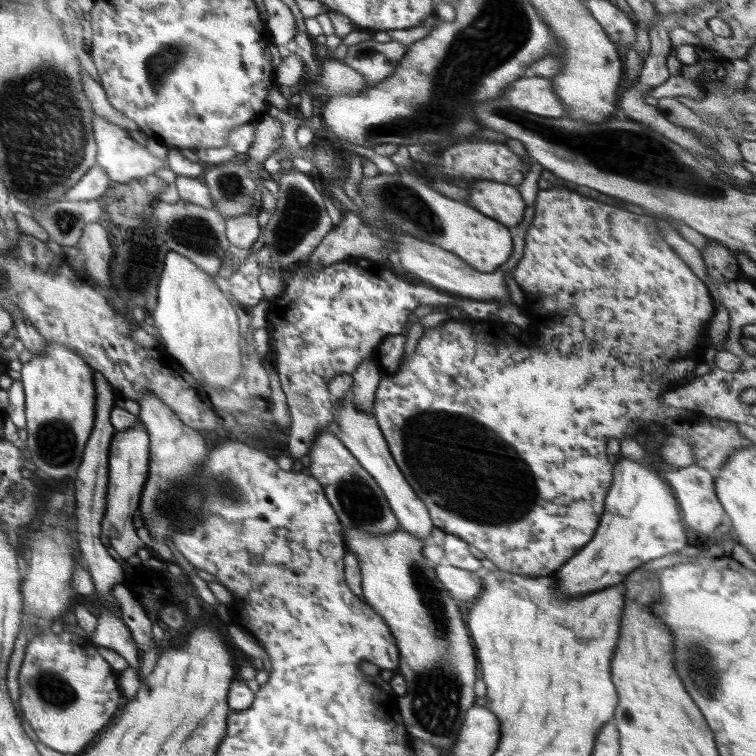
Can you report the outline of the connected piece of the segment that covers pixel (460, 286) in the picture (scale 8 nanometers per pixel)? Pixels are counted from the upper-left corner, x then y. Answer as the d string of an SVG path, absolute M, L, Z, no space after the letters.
M535 203L532 204L532 210L528 210L528 212L526 212L526 209L524 210L522 222L512 229L513 252L508 261L494 272L482 273L478 270L473 270L467 263L464 263L454 254L447 252L447 250L405 234L395 236L396 253L398 253L398 258L400 258L400 264L397 268L406 269L414 273L414 275L421 278L421 282L432 285L435 289L440 288L440 290L448 290L448 292L468 294L470 298L478 298L478 300L512 302L504 276L506 276L506 272L513 270L522 259L522 256L524 256L524 247L526 246L525 235L534 219L535 210Z

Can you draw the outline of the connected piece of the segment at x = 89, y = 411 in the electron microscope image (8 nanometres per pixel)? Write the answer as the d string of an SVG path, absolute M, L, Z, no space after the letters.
M47 341L47 350L23 364L19 380L25 391L27 449L37 472L45 477L73 477L94 428L96 389L93 368L65 344Z

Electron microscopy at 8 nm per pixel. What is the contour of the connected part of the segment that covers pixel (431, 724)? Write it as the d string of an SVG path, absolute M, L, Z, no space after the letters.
M351 528L347 530L345 546L347 550L349 550L357 560L358 564L358 573L361 575L361 585L362 592L365 598L365 602L370 605L378 616L381 616L384 619L384 622L390 628L390 632L392 636L396 639L396 646L398 647L400 658L399 658L399 666L397 668L397 672L404 676L404 680L406 680L406 686L408 686L408 692L400 698L400 714L402 714L402 720L404 720L404 724L406 727L406 733L410 734L411 737L414 737L418 740L422 740L424 742L428 742L431 746L438 749L441 753L443 750L450 750L452 752L452 748L454 748L454 744L456 744L456 740L458 740L458 734L460 732L461 726L463 725L465 714L467 710L474 704L476 700L476 695L474 694L474 682L476 682L476 662L475 659L475 647L472 647L470 643L470 635L469 629L467 628L465 617L462 616L462 612L460 612L460 604L456 604L458 602L456 599L453 599L450 596L446 587L440 582L440 579L436 576L435 567L437 566L436 562L430 561L424 557L422 553L422 546L425 544L422 540L418 540L416 536L412 536L412 534L408 534L408 532L404 532L405 530L402 528L398 528L396 532L392 534L388 534L388 536L368 536L368 534L362 534L362 532L358 532L358 529Z

